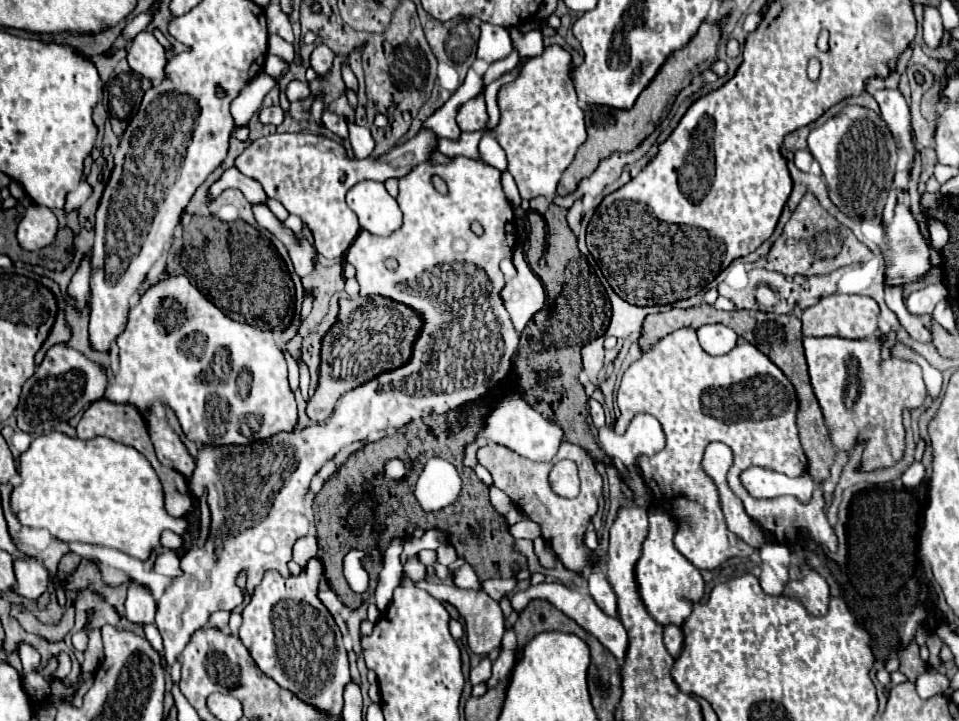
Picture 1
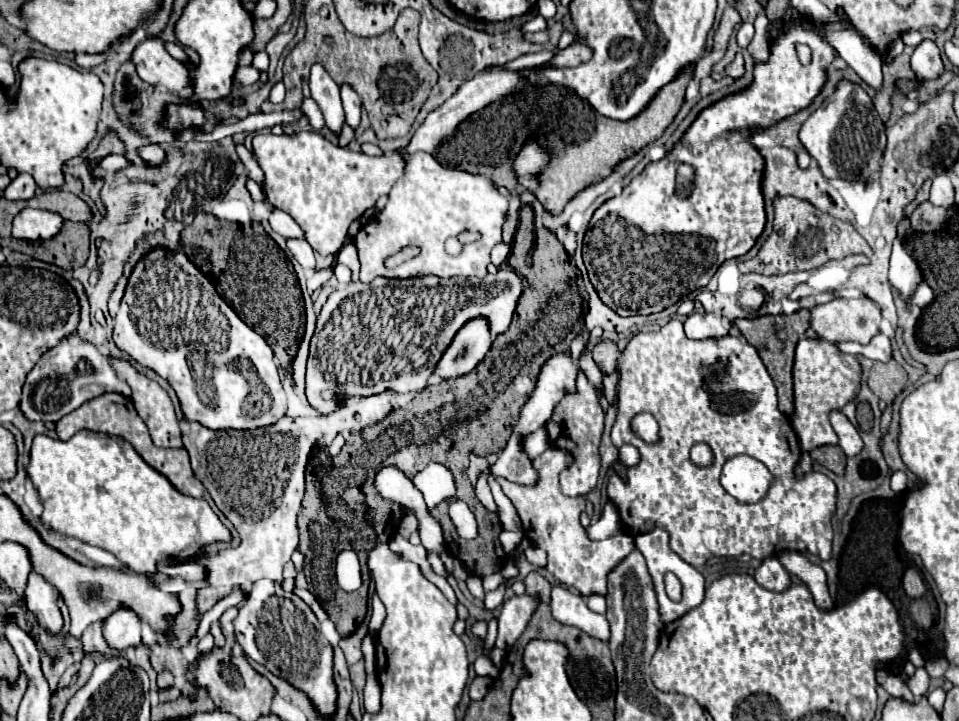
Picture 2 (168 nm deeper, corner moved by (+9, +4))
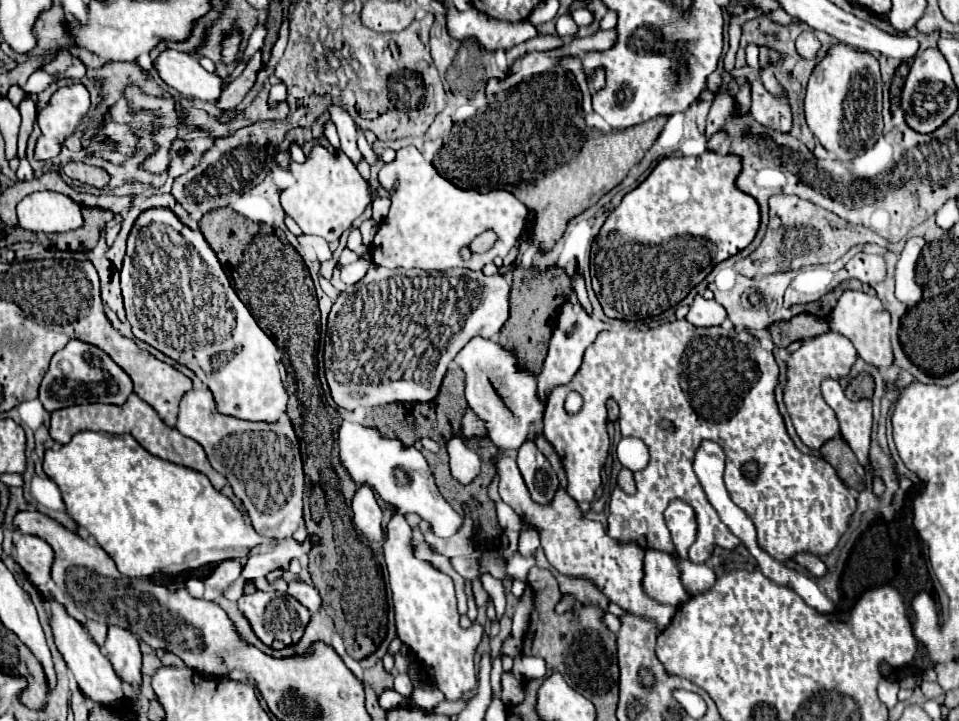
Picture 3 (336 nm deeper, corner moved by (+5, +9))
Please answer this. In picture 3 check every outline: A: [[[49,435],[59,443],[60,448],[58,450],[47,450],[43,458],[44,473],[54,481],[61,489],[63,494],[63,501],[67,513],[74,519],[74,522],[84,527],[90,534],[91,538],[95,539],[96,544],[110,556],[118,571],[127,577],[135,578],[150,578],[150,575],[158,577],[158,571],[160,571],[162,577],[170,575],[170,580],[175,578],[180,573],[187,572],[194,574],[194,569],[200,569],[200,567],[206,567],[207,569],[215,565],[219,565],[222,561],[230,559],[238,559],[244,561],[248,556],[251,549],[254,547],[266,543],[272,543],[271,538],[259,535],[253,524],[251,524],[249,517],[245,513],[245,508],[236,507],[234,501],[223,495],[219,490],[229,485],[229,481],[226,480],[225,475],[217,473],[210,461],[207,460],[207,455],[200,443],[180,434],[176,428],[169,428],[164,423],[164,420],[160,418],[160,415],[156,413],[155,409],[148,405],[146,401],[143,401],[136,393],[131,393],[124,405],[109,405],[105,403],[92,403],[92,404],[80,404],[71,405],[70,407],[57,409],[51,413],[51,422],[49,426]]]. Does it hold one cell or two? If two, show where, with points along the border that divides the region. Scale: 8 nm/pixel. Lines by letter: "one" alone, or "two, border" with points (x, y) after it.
A: two, border (61, 446), (84, 430), (129, 433), (153, 454), (201, 472), (219, 489)

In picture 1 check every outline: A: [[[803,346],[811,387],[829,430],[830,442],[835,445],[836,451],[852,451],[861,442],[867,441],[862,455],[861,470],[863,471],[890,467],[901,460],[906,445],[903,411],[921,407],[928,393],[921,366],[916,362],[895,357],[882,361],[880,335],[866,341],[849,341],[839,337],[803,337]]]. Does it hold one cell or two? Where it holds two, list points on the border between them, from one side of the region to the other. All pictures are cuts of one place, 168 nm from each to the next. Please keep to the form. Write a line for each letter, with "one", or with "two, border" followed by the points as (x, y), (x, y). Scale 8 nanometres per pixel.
A: one

